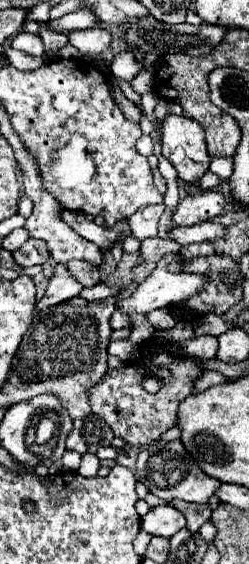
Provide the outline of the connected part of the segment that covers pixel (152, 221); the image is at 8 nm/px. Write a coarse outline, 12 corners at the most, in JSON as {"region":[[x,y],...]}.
{"region":[[146,205],[128,219],[140,241],[158,235],[164,205]]}

